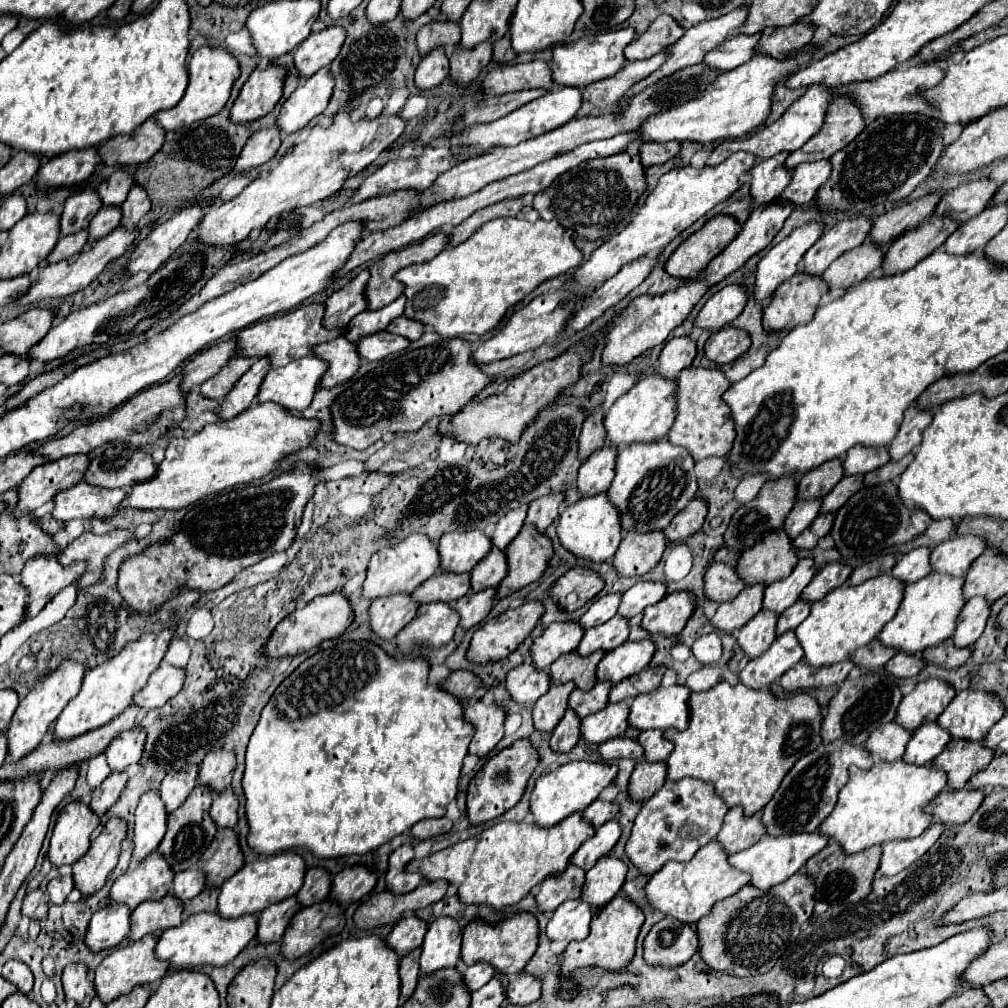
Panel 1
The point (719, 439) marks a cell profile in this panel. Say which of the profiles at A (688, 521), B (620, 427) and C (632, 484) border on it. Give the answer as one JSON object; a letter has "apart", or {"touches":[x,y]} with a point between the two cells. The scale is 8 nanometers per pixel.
{"A":"apart","B":{"touches":[674,409]},"C":{"touches":[682,447]}}

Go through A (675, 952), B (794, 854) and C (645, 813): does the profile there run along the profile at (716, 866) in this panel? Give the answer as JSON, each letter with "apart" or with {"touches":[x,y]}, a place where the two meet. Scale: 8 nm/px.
{"A":{"touches":[679,921]},"B":{"touches":[739,870]},"C":{"touches":[682,861]}}

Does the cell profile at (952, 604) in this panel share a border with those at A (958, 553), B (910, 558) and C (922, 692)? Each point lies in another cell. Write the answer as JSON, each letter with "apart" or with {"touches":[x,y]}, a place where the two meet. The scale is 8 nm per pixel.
{"A":{"touches":[947,574]},"B":{"touches":[918,580]},"C":"apart"}

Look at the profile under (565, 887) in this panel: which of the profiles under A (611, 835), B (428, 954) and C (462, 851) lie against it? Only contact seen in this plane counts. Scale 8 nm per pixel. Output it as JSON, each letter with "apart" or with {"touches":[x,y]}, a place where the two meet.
{"A":{"touches":[578,866]},"B":"apart","C":{"touches":[556,874]}}

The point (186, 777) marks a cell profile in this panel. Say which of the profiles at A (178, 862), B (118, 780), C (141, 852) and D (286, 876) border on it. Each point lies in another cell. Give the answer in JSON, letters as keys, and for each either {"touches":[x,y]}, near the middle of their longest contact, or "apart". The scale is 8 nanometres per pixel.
{"A":{"touches":[183,801]},"B":"apart","C":{"touches":[162,801]},"D":"apart"}

